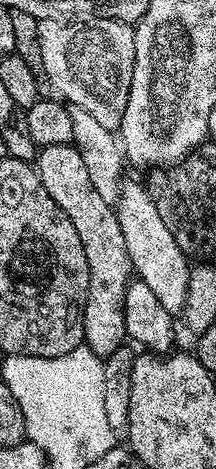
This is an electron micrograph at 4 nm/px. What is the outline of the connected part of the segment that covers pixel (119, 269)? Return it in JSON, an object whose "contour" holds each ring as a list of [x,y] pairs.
{"contour":[[[69,144],[48,145],[41,148],[36,155],[36,170],[40,181],[44,181],[44,189],[48,189],[48,197],[68,213],[68,221],[76,228],[80,237],[80,245],[84,245],[84,257],[88,257],[88,289],[86,303],[82,306],[82,338],[85,346],[92,349],[92,353],[103,357],[116,353],[116,349],[127,342],[128,336],[124,325],[124,293],[128,289],[132,278],[132,268],[128,257],[128,245],[124,245],[124,233],[120,230],[118,212],[96,193],[87,168],[77,149]]]}

